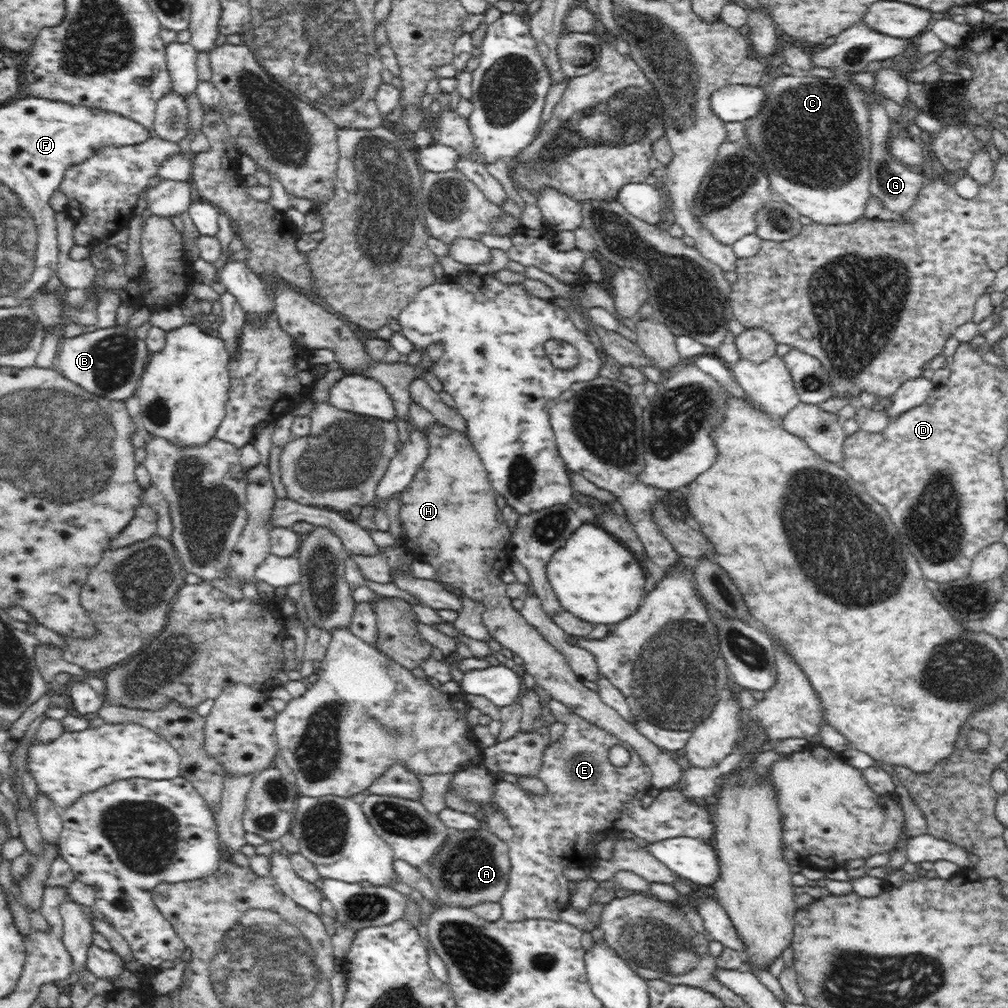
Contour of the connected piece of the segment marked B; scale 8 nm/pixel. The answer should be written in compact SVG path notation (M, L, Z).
M128 324L124 326L114 325L108 328L89 329L78 336L60 339L55 362L58 366L55 366L55 368L58 368L64 374L64 378L74 382L76 386L80 386L87 393L92 394L93 399L106 397L106 399L125 402L126 399L136 393L146 362L148 362L150 356L151 353L148 350L146 341L138 339L134 329L129 328Z

